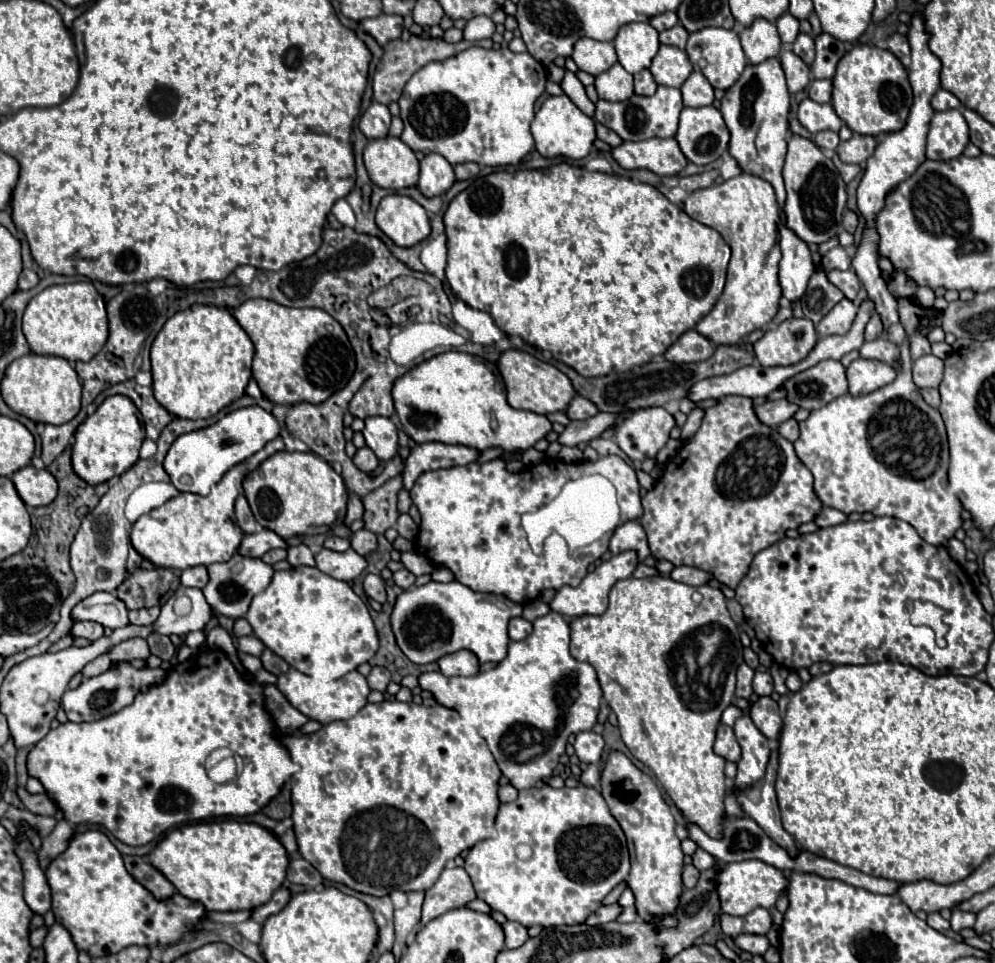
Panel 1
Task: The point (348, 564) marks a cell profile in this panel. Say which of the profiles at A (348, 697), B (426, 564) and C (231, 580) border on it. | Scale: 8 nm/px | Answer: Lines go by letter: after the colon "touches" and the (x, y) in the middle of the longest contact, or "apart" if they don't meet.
A: apart
B: apart
C: apart

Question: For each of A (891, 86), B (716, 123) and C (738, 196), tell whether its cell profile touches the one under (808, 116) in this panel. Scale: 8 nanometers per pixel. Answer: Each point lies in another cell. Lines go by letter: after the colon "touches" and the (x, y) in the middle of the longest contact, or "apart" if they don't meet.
A: touches (836, 113)
B: apart
C: apart

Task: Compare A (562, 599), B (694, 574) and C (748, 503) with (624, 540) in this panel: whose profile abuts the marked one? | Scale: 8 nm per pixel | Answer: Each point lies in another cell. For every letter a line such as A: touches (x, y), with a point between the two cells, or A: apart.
A: touches (629, 550)
B: apart
C: touches (646, 537)

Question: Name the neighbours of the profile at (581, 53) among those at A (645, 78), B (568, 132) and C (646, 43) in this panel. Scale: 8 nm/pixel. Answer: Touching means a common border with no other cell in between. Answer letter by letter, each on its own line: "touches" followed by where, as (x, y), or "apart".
A: apart
B: apart
C: touches (615, 51)

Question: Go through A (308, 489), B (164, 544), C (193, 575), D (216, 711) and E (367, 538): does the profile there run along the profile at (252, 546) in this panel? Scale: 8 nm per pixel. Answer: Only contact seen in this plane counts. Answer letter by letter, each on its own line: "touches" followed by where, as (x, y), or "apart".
A: touches (273, 532)
B: touches (240, 543)
C: apart
D: apart
E: apart

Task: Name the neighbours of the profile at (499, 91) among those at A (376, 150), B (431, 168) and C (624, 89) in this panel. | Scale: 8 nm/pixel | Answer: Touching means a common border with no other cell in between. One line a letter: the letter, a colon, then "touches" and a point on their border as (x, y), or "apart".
A: touches (406, 144)
B: touches (442, 156)
C: apart

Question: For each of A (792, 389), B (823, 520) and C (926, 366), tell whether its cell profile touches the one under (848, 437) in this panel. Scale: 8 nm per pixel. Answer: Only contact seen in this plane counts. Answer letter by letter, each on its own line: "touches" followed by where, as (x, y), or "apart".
A: touches (829, 402)
B: touches (837, 509)
C: touches (912, 377)

